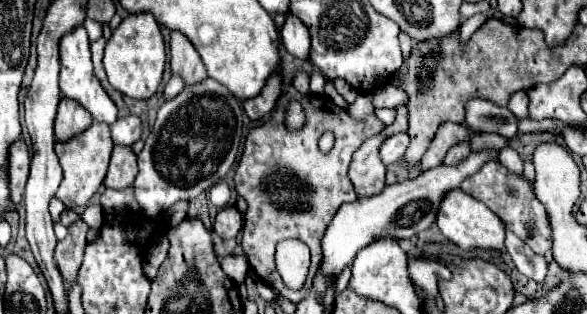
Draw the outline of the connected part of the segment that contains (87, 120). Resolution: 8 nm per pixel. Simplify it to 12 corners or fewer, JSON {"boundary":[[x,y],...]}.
{"boundary":[[63,98],[55,118],[61,142],[85,132],[93,118],[75,100]]}

